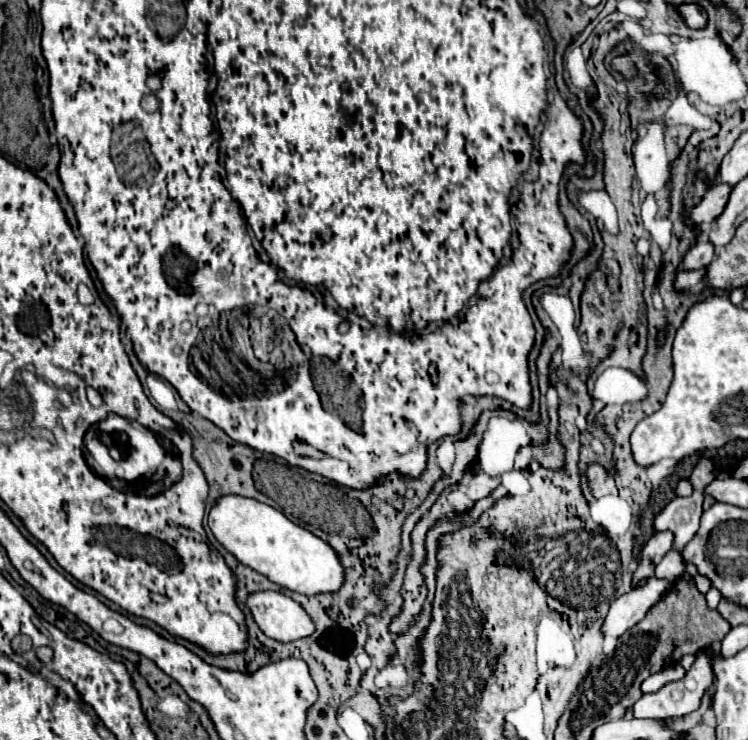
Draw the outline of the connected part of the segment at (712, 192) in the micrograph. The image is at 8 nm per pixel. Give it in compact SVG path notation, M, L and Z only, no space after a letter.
M720 181L714 183L714 185L706 191L704 199L700 201L700 205L690 211L688 223L692 223L692 225L702 225L702 223L710 223L710 221L714 221L716 217L720 217L722 211L724 211L724 207L726 207L726 203L728 203L730 191L732 191L732 187L728 187L728 185L720 183Z

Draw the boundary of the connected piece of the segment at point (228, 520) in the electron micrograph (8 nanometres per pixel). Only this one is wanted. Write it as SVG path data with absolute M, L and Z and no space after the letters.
M226 495L208 513L208 525L216 539L238 557L240 563L266 575L272 583L300 595L336 593L344 585L344 565L336 551L300 525L294 525L278 509L254 499Z

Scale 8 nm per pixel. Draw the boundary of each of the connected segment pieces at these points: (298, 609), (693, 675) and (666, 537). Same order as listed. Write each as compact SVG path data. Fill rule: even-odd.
M258 591L248 597L248 609L260 629L280 643L310 637L316 629L302 605L284 593Z
M700 653L692 669L684 679L666 683L660 691L642 695L640 701L634 703L634 717L642 719L668 719L682 717L700 707L700 699L704 691L712 683L712 657Z
M664 531L664 533L656 533L644 547L642 551L642 559L650 559L650 561L660 561L674 545L674 533L672 531Z

